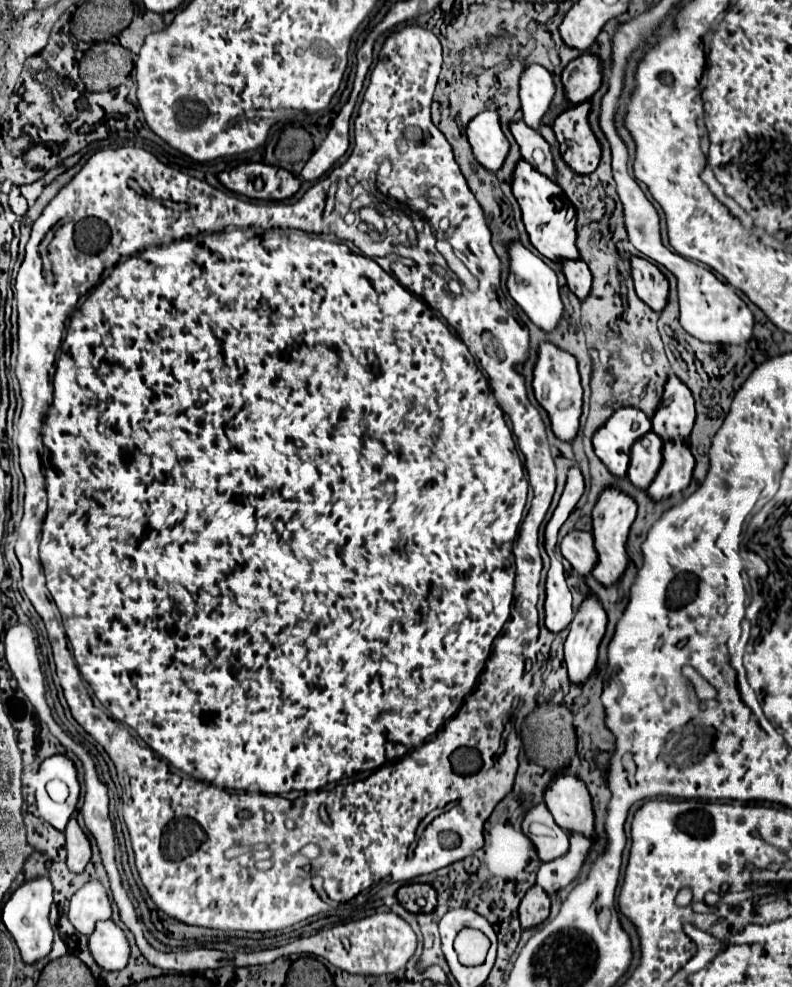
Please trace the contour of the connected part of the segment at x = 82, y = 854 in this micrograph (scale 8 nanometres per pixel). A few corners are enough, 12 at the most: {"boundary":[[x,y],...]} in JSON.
{"boundary":[[71,817],[65,829],[67,867],[83,873],[91,841]]}

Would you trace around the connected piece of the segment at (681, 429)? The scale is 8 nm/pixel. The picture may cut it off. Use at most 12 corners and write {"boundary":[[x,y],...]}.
{"boundary":[[675,375],[665,383],[651,423],[663,441],[689,441],[691,391]]}

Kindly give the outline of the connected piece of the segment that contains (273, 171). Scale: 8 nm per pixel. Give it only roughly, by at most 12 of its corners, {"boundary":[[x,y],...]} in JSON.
{"boundary":[[265,163],[219,173],[237,195],[289,199],[301,185],[293,173]]}

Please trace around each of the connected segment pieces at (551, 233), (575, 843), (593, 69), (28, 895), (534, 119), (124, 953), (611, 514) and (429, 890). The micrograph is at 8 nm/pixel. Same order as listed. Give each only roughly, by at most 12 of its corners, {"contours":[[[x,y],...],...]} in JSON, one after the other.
{"contours":[[[517,163],[513,195],[533,247],[579,259],[577,221],[561,187]],[[571,833],[561,859],[541,863],[537,885],[547,895],[579,877],[591,841]],[[585,51],[561,79],[571,105],[603,83],[601,59]],[[49,879],[23,883],[3,925],[33,965],[51,953]],[[527,65],[521,75],[523,121],[539,131],[555,97],[551,73]],[[97,923],[89,949],[107,971],[123,969],[131,953],[125,931]],[[605,489],[593,509],[599,561],[593,577],[615,585],[627,565],[637,503]],[[405,883],[397,899],[411,913],[437,907],[437,891],[429,883]]]}

